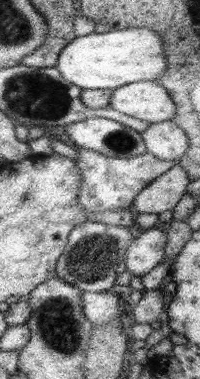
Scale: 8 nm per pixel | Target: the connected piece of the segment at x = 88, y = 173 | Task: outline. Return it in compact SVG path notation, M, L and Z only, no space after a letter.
M75 147L77 157L75 164L81 170L77 204L85 212L103 212L117 210L117 208L130 209L133 198L155 178L161 176L176 164L175 160L159 160L145 151L143 154L132 156L130 159L108 157L95 151Z

